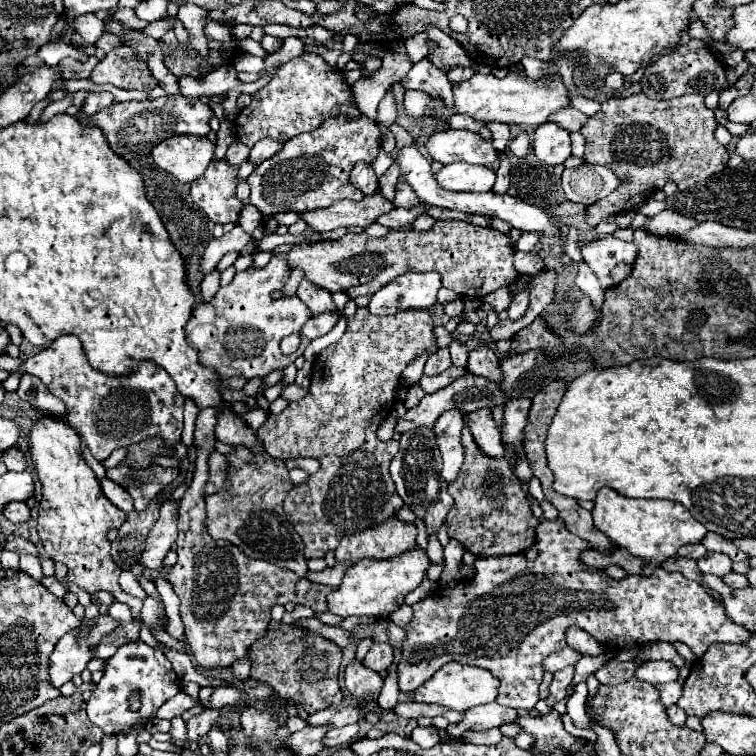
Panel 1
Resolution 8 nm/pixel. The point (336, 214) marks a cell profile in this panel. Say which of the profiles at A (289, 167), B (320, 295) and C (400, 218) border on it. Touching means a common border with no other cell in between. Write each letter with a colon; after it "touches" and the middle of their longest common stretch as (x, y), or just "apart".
A: touches (333, 203)
B: apart
C: touches (383, 213)

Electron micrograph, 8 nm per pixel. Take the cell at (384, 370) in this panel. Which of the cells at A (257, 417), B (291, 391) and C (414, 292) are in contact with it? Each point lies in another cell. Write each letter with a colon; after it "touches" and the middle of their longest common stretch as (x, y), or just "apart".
A: touches (264, 420)
B: touches (302, 398)
C: touches (393, 313)

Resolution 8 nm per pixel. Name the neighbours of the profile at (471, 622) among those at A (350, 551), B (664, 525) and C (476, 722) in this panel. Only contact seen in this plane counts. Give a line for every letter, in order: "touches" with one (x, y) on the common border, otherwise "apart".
A: apart
B: touches (652, 572)
C: touches (505, 705)

